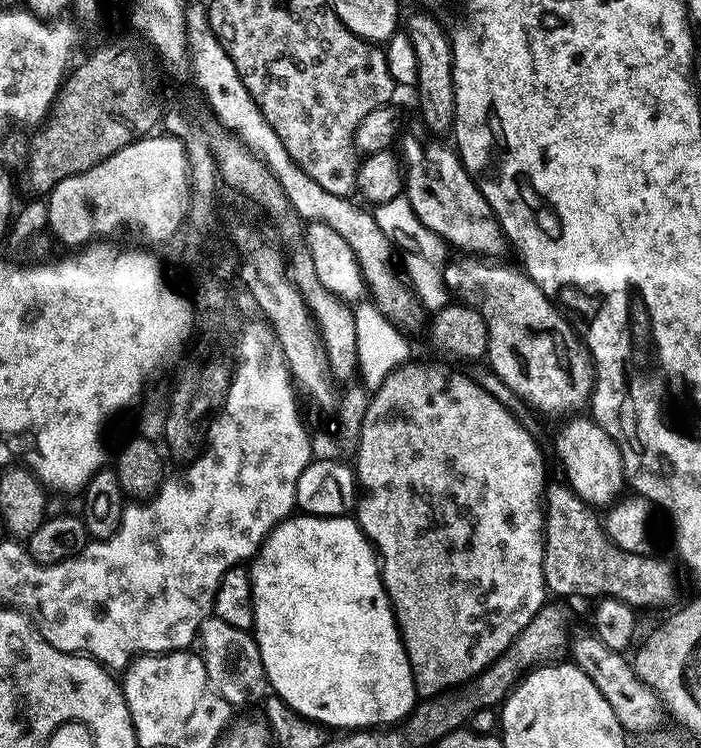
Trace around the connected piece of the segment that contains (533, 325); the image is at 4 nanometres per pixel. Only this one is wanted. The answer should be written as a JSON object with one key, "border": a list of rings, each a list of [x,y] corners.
{"border":[[[460,258],[457,264],[445,263],[444,282],[456,292],[461,301],[481,312],[488,330],[488,365],[495,374],[502,378],[512,392],[527,403],[532,410],[541,415],[575,415],[576,410],[584,407],[591,399],[595,385],[595,368],[592,366],[591,353],[581,335],[565,313],[549,299],[548,295],[537,286],[519,267],[503,268],[500,262],[485,262],[480,258]]]}

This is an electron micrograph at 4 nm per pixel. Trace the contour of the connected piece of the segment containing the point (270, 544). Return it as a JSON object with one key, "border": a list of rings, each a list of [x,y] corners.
{"border":[[[293,514],[281,524],[275,524],[272,532],[260,544],[250,564],[252,574],[252,601],[254,602],[254,622],[252,628],[256,645],[262,654],[262,666],[268,679],[268,687],[275,695],[282,697],[293,710],[307,720],[315,720],[317,724],[330,730],[359,730],[361,728],[379,728],[399,724],[405,720],[418,703],[412,667],[404,644],[400,641],[400,627],[396,625],[396,614],[392,611],[392,603],[388,591],[384,589],[384,577],[380,575],[380,562],[376,549],[372,547],[368,537],[360,529],[351,515],[343,516],[310,516]]]}

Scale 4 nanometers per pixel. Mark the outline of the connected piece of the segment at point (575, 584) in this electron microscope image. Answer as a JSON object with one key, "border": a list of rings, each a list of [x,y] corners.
{"border":[[[549,483],[546,488],[546,511],[544,514],[544,587],[549,593],[552,592],[556,596],[592,596],[591,598],[607,598],[609,600],[621,600],[632,605],[637,610],[643,608],[656,608],[659,604],[668,604],[676,596],[676,572],[672,569],[672,564],[668,560],[659,560],[656,554],[639,556],[633,552],[622,550],[618,545],[614,544],[609,538],[608,533],[604,531],[604,525],[601,517],[595,516],[593,509],[581,500],[567,483],[561,484]]]}

